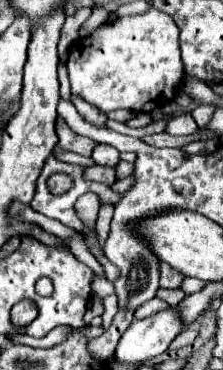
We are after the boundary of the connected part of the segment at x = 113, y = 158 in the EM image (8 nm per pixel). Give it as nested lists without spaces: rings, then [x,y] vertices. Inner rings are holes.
[[[97,143],[97,147],[93,149],[93,155],[97,165],[109,165],[109,167],[115,167],[119,163],[119,151],[113,147],[113,145],[107,145],[107,143]]]

